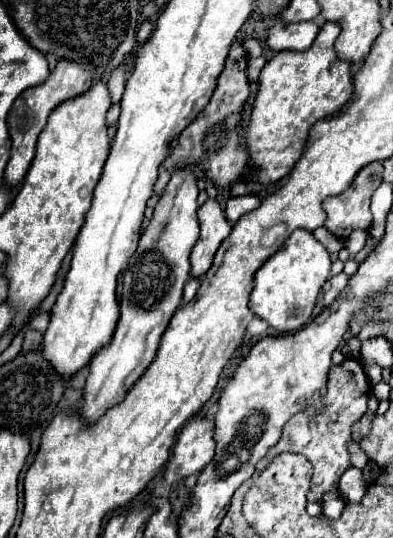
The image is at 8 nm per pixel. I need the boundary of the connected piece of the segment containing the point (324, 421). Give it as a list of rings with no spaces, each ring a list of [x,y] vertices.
[[[347,358],[339,366],[331,366],[327,394],[311,410],[299,412],[285,428],[279,442],[267,456],[257,464],[256,473],[262,472],[268,463],[282,452],[297,452],[309,458],[313,464],[313,480],[309,490],[309,502],[321,502],[327,492],[337,492],[339,478],[347,468],[351,468],[351,456],[347,444],[351,442],[351,426],[367,412],[369,400],[369,380],[359,360]]]

